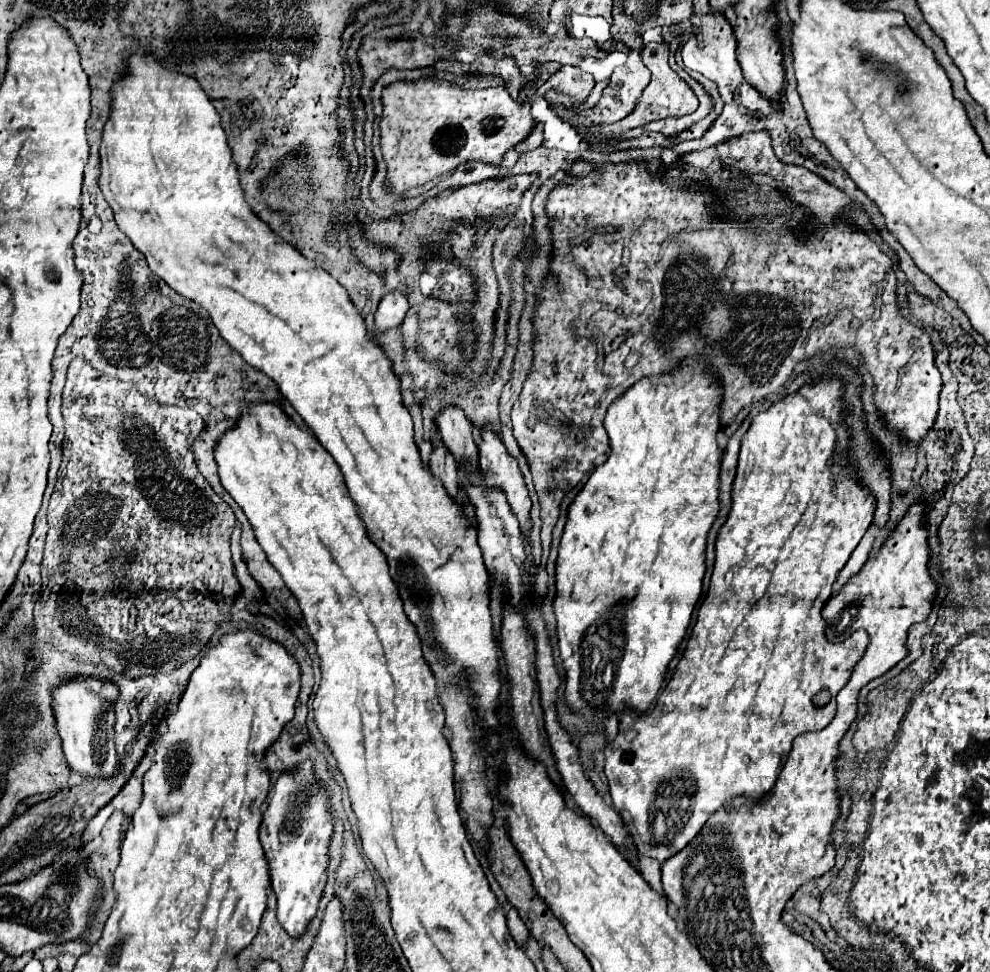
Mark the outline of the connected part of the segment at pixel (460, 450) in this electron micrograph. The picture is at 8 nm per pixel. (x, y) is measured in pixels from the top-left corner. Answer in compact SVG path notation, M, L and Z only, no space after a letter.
M451 405L441 409L437 417L437 427L441 441L451 449L455 457L467 457L467 461L477 461L475 457L475 441L471 433L471 423L465 417L463 409Z

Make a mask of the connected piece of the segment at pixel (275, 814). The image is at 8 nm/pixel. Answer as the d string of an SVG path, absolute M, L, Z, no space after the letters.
M303 761L295 769L283 771L273 785L259 841L271 865L271 881L277 895L277 919L289 937L301 937L317 913L327 883L331 837L333 815L329 813L329 791L325 783L317 779L313 761Z

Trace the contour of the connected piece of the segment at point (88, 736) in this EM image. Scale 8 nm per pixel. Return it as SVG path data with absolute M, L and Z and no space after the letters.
M71 677L51 691L51 707L55 727L61 737L63 753L71 769L81 777L111 777L117 769L115 751L115 701L119 687L107 679L97 677Z

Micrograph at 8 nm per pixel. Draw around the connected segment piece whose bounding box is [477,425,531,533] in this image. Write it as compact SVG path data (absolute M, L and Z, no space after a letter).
M483 425L477 449L479 449L479 467L483 469L487 481L491 481L491 485L501 487L505 491L509 507L513 509L515 517L521 523L521 531L527 533L531 525L529 523L531 499L515 457L509 455L503 441L499 439L497 433L491 431L489 425Z

